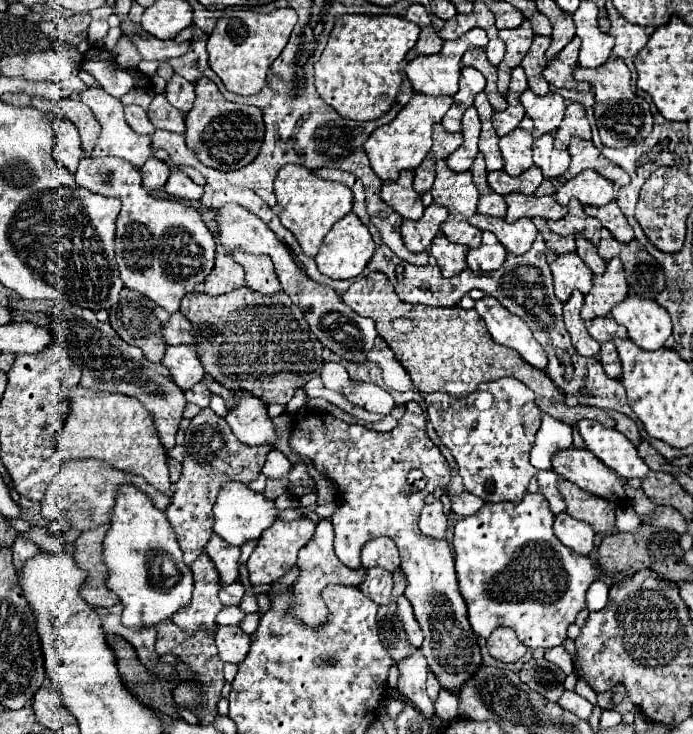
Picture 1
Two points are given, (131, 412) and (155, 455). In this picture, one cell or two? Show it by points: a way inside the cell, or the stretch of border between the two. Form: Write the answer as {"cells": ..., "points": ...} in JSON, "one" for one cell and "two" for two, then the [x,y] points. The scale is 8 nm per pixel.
{"cells":"one","points":[[129,421],[154,448]]}

